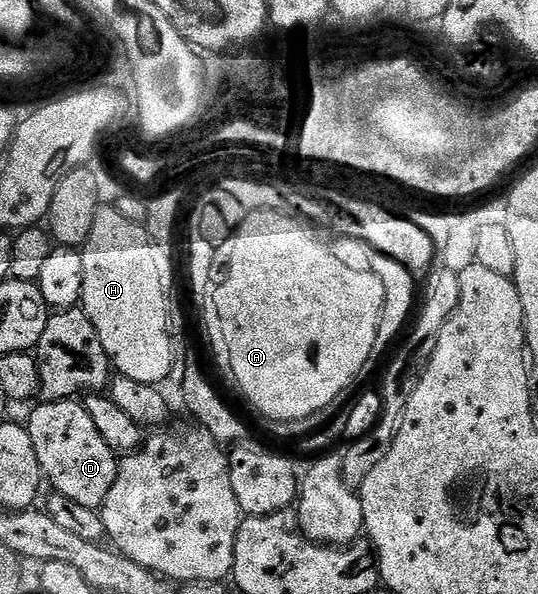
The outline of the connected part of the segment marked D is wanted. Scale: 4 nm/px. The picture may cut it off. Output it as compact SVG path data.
M68 398L39 402L35 406L31 417L25 420L25 427L29 430L29 438L33 438L33 450L37 450L37 462L46 483L52 484L59 496L73 498L73 502L81 506L102 509L119 473L117 454L107 445L105 438L101 438L82 403Z

